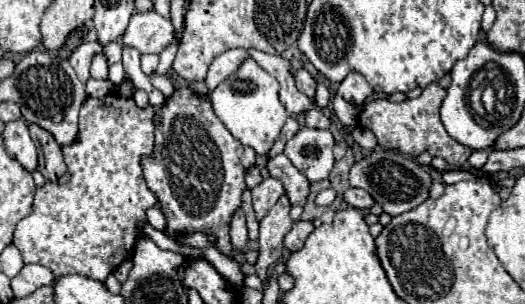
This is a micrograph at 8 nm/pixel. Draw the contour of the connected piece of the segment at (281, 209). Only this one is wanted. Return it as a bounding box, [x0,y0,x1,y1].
[255,196,292,281]

